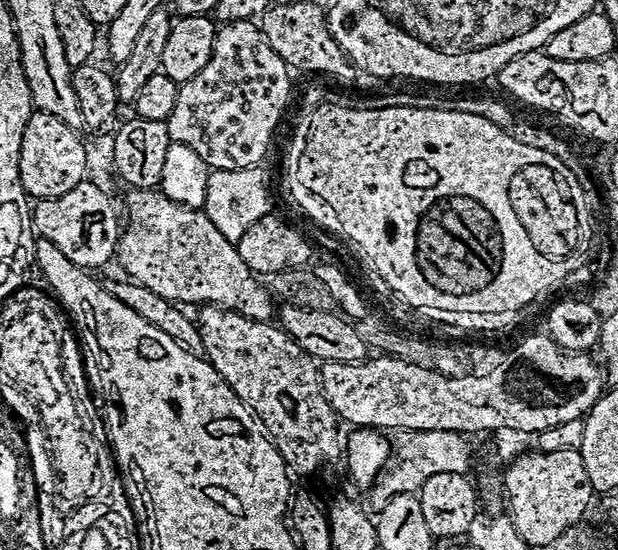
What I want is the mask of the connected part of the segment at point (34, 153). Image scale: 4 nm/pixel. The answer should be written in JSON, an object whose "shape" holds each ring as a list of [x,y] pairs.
{"shape":[[[37,109],[22,132],[22,152],[18,160],[20,179],[29,199],[57,198],[62,192],[70,192],[78,183],[85,181],[88,170],[88,154],[79,138],[77,127],[68,126],[58,116],[50,116]]]}

